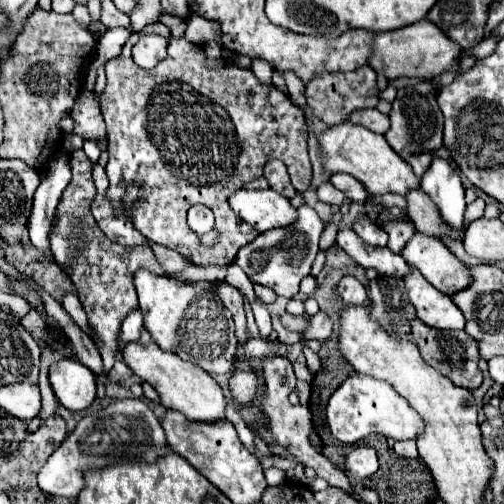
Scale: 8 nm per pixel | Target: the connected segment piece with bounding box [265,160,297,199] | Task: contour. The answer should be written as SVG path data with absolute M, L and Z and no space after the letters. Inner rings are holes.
M271 160L265 166L265 178L267 178L271 190L283 194L286 198L291 199L297 194L293 184L291 184L291 180L289 180L287 168L279 160Z

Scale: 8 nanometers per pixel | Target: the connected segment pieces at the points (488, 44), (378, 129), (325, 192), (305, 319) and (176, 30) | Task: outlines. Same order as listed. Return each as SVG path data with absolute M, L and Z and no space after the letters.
M489 36L489 38L485 38L485 40L481 40L473 50L469 50L467 54L475 54L477 58L485 58L485 56L489 56L493 50L495 50L495 42L499 40L501 36Z
M367 108L367 110L357 110L351 114L349 118L353 124L359 124L363 128L369 128L375 134L385 134L389 130L389 118L385 114L381 114L375 108Z
M329 182L321 184L319 190L317 190L317 194L319 194L319 200L323 200L327 204L335 204L335 206L347 204L347 196L343 192L339 192L337 188L333 188Z
M283 314L283 326L285 326L285 328L289 328L289 330L305 332L305 330L307 330L307 324L309 324L309 316L307 316L307 314L303 314L303 316Z
M167 12L161 14L161 16L157 18L157 22L165 24L175 38L181 38L181 36L185 34L185 28L187 28L187 22L185 22L185 20L177 20L177 16L171 16L171 14L167 14Z

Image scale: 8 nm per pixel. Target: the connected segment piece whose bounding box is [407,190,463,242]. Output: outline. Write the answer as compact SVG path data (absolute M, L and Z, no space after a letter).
M411 190L407 194L407 216L413 220L415 228L421 234L433 238L449 238L455 242L463 240L463 232L459 232L459 236L451 236L451 232L447 232L447 224L439 220L439 210L435 208L435 204L431 204L431 198L421 190Z

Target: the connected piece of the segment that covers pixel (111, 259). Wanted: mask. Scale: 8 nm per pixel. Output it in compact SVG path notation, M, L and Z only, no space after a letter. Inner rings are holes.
M75 150L69 156L69 164L71 164L73 178L59 200L55 224L49 232L49 242L57 264L67 272L67 276L77 286L79 300L89 318L89 326L95 330L95 336L97 336L95 344L101 352L103 366L105 366L105 374L97 376L97 398L101 400L105 398L103 382L107 378L107 372L113 368L113 362L119 352L117 338L119 338L121 322L133 308L137 308L137 292L133 286L133 276L139 268L147 268L149 272L155 272L155 274L163 274L163 268L159 266L149 246L133 246L133 248L121 246L117 242L111 242L101 232L101 228L97 226L89 210L95 198L95 186L91 178L93 162L85 156L83 150Z

